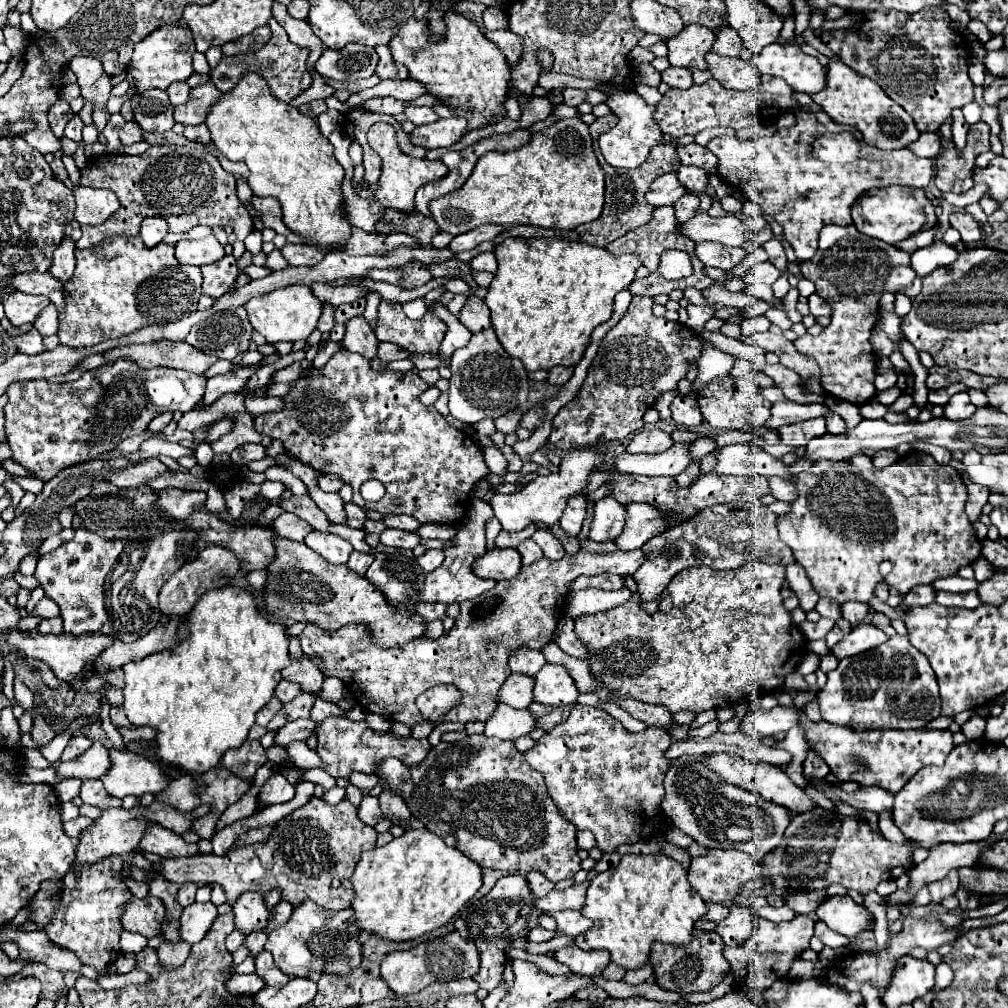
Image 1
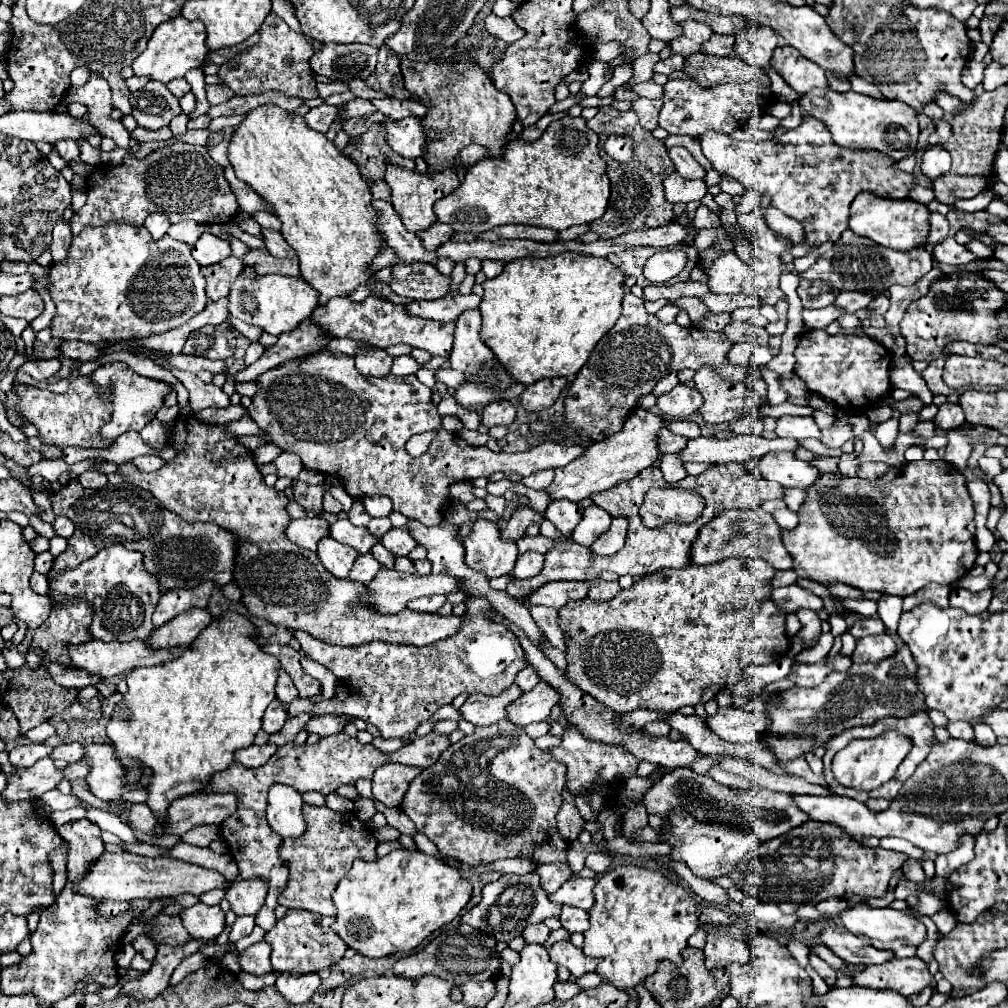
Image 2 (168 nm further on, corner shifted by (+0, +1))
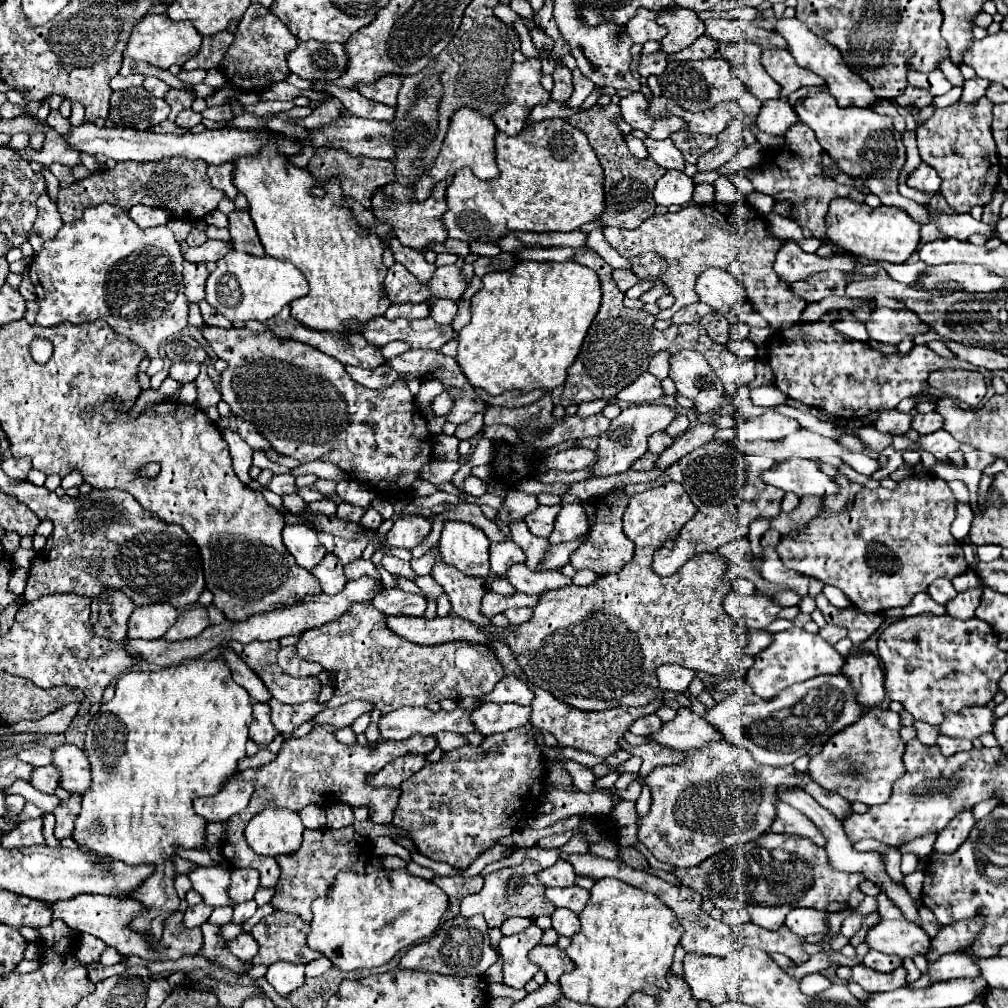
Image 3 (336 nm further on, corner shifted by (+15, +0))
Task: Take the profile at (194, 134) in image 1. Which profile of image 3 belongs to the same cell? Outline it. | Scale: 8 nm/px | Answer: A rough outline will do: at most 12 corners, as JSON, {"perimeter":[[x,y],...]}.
{"perimeter":[[192,109],[178,113],[176,123],[186,131],[202,123],[202,115]]}

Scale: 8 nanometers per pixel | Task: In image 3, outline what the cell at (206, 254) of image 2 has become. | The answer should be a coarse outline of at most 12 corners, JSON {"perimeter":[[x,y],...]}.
{"perimeter":[[208,239],[184,251],[190,263],[222,259],[230,247],[224,241]]}

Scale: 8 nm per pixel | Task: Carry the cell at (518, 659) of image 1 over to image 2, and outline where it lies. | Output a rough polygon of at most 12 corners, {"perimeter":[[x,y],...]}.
{"perimeter":[[531,666],[515,678],[521,692],[533,690],[539,682]]}

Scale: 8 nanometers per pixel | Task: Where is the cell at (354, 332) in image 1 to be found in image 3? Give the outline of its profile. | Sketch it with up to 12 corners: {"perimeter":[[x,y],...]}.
{"perimeter":[[346,365],[346,373],[360,385],[384,389],[400,375],[390,365],[362,369]]}

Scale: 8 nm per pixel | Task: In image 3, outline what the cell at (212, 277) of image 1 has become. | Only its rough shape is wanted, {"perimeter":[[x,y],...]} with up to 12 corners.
{"perimeter":[[184,263],[190,303],[206,299],[204,283],[216,263]]}

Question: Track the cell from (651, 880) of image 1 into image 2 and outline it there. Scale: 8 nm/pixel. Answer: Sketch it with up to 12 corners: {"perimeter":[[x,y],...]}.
{"perimeter":[[663,872],[599,876],[583,954],[617,990],[681,964],[699,906]]}

